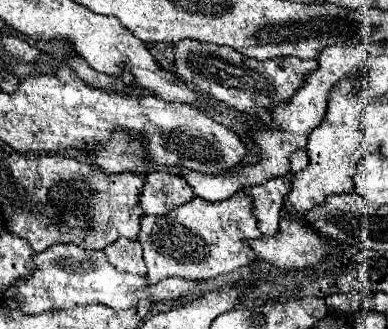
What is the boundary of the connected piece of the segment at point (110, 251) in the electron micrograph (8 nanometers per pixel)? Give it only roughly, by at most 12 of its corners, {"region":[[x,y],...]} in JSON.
{"region":[[123,237],[103,251],[115,269],[147,273],[139,241]]}

